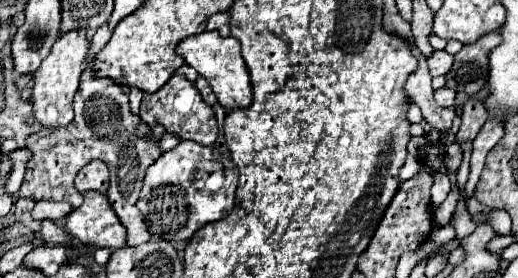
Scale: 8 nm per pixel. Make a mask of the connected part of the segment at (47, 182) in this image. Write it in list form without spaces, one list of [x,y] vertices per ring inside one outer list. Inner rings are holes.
[[[103,25],[91,41],[89,55],[85,59],[85,69],[81,73],[81,83],[73,101],[75,107],[75,119],[67,127],[49,127],[39,129],[37,133],[27,137],[27,149],[31,151],[31,159],[27,161],[27,171],[23,185],[19,189],[19,197],[31,197],[35,201],[47,199],[47,201],[67,201],[73,207],[79,207],[83,202],[83,195],[73,187],[73,179],[79,173],[85,163],[93,159],[101,159],[107,163],[111,171],[111,187],[109,187],[109,201],[115,209],[117,217],[127,229],[127,245],[141,245],[149,241],[149,231],[145,227],[143,215],[135,207],[135,201],[139,199],[141,181],[145,175],[145,169],[161,157],[159,139],[165,135],[161,127],[151,127],[147,137],[139,137],[135,131],[141,123],[141,117],[135,115],[129,107],[127,87],[113,83],[113,79],[105,79],[95,75],[93,63],[95,55],[105,47],[109,41],[111,31],[107,25]]]

